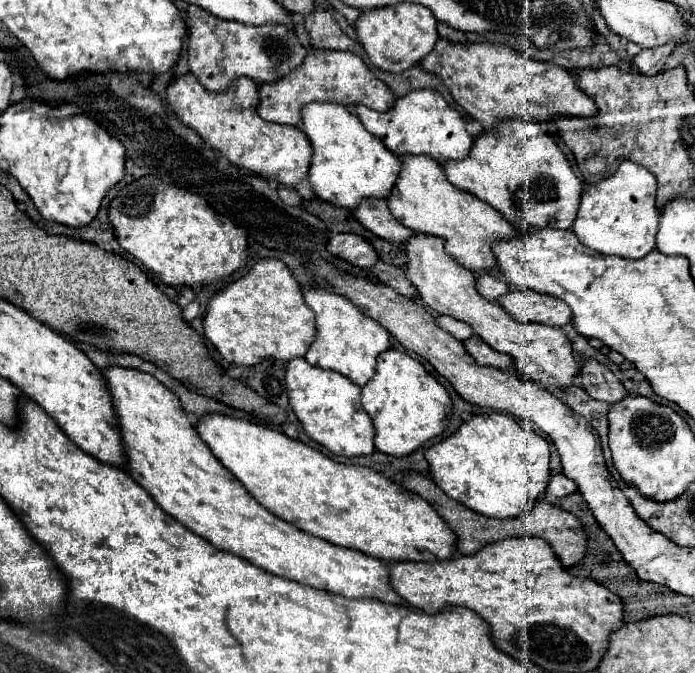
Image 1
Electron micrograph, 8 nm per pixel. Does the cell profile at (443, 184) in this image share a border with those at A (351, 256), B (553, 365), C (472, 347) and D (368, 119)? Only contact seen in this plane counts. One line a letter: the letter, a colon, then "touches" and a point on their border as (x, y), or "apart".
A: apart
B: touches (446, 250)
C: apart
D: touches (424, 155)

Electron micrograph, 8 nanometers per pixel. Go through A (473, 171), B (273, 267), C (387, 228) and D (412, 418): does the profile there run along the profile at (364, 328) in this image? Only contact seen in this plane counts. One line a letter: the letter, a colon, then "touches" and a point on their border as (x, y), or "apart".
A: apart
B: touches (314, 319)
C: apart
D: touches (375, 366)

